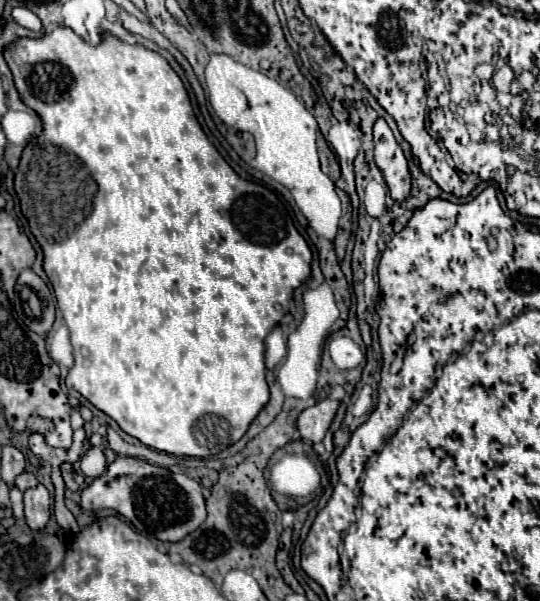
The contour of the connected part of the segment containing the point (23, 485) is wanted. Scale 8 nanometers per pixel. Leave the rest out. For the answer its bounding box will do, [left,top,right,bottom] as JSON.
[16,472,38,492]

